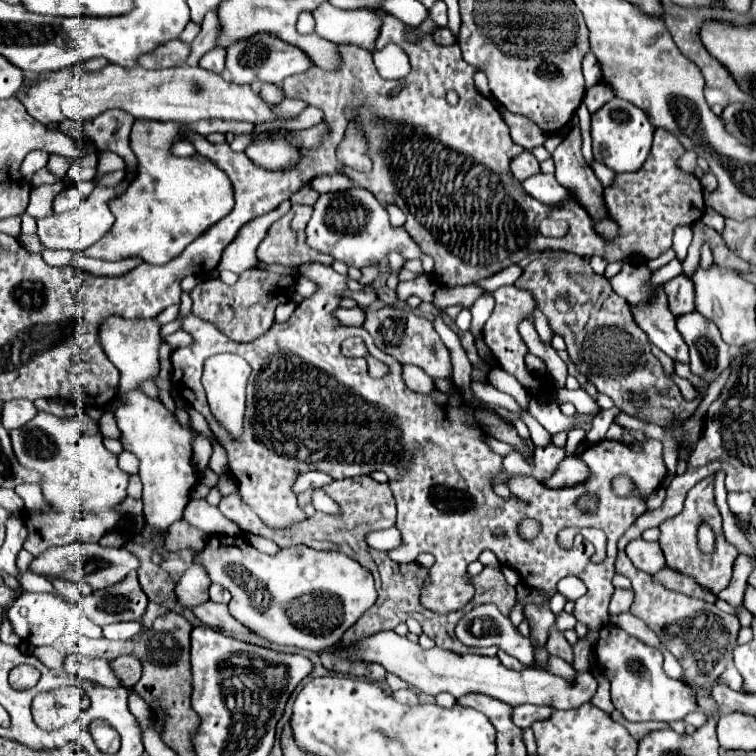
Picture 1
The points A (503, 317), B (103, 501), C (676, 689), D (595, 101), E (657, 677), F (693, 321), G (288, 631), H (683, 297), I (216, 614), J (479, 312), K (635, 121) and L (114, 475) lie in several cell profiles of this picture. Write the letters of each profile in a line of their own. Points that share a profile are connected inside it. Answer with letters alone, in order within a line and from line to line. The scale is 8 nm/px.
A
B L
C E
D
F
G
H
I
J
K

